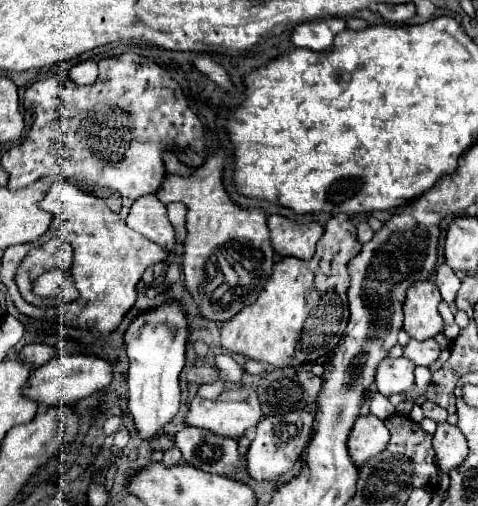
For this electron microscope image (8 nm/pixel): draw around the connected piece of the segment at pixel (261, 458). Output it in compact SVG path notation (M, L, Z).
M294 411L288 415L270 415L262 419L256 427L256 435L248 449L248 473L256 481L274 481L280 475L288 473L296 461L302 459L302 453L310 441L314 425L314 415L306 411Z

